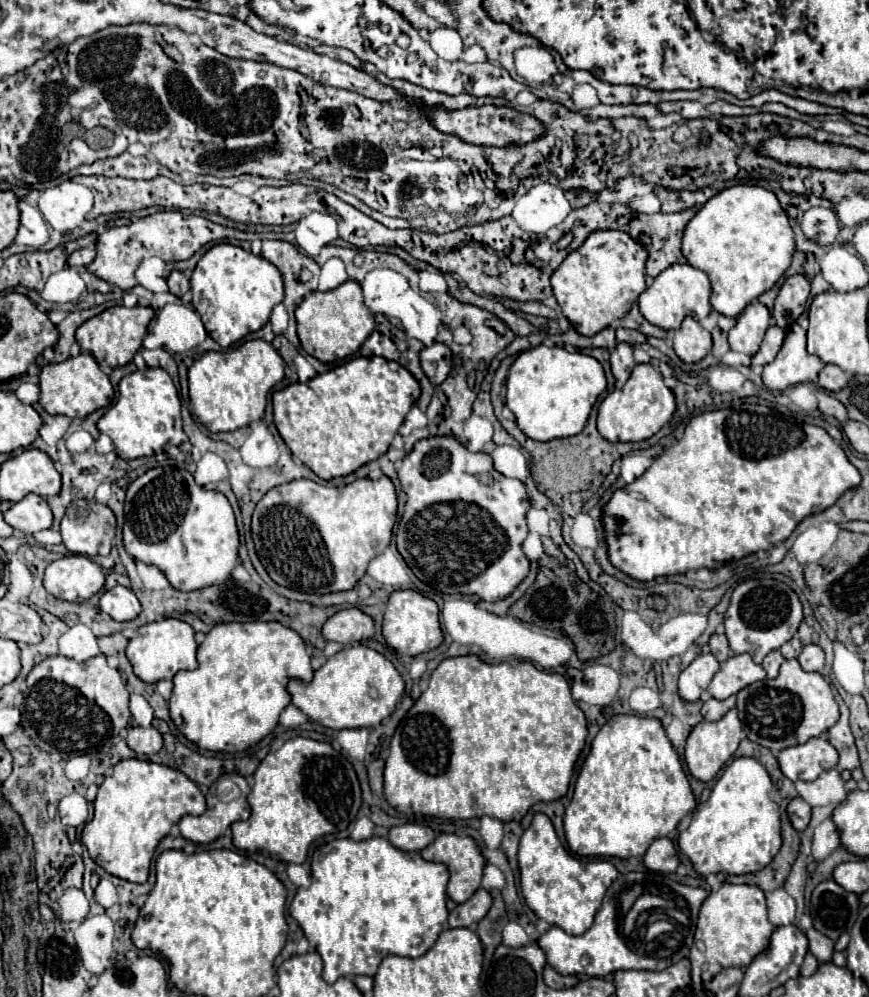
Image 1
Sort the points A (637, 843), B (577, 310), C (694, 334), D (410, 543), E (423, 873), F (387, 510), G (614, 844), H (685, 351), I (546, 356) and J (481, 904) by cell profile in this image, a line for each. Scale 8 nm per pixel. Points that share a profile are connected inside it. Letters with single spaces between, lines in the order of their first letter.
A G
B
C H
D
E
F
I
J

